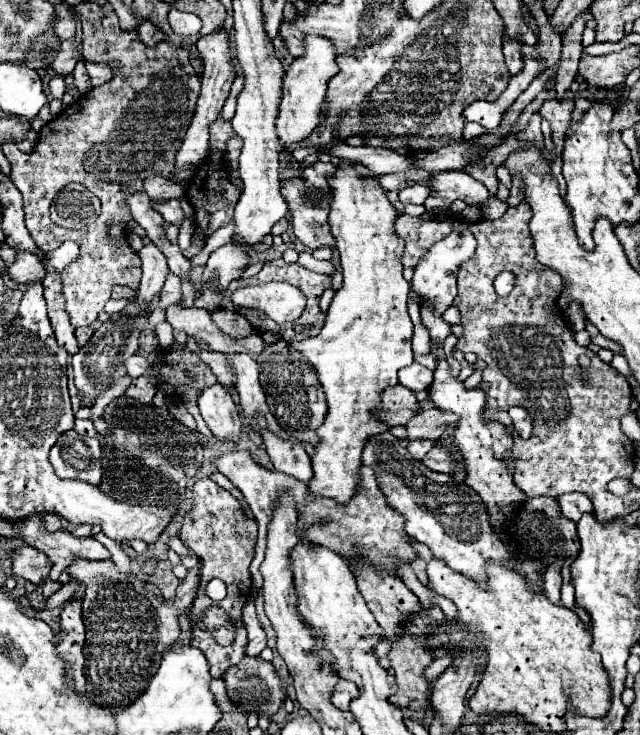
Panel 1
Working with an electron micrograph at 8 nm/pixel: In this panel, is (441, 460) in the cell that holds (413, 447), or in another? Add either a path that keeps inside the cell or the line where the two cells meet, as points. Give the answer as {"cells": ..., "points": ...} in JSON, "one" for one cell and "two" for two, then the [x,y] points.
{"cells":"two","points":[[422,460],[424,459],[424,456],[426,456],[426,454],[428,454],[428,452],[430,452],[430,450],[435,446],[435,443]]}

